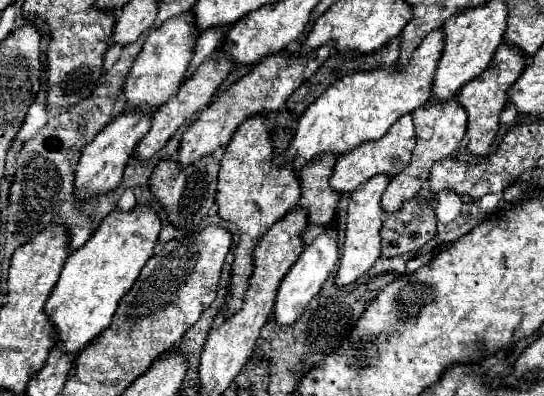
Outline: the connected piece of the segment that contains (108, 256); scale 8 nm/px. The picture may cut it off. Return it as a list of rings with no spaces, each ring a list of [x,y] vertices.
[[[134,208],[130,212],[108,214],[92,238],[68,256],[60,280],[56,282],[50,298],[46,300],[46,316],[54,326],[56,346],[70,352],[80,352],[100,332],[104,332],[120,298],[132,288],[140,270],[154,254],[154,246],[160,232],[160,218],[150,208]]]

